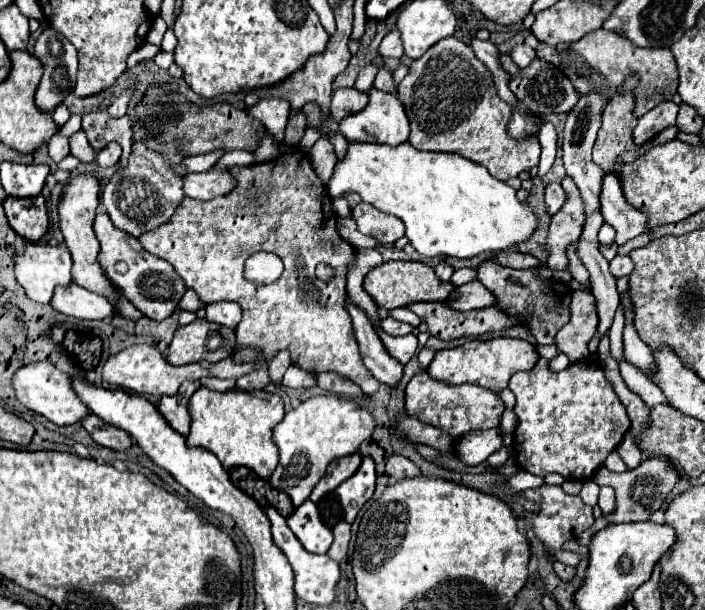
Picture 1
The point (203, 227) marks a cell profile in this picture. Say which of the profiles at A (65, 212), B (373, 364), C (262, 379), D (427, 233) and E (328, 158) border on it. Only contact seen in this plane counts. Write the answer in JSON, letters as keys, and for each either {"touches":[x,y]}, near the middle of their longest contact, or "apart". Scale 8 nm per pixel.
{"A":"apart","B":{"touches":[357,343]},"C":{"touches":[250,370]},"D":{"touches":[327,192]},"E":{"touches":[314,170]}}

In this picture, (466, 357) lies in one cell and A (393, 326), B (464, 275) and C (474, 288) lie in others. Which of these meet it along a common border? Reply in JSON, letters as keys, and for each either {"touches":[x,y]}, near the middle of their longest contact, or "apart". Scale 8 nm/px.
{"A":"apart","B":"apart","C":"apart"}

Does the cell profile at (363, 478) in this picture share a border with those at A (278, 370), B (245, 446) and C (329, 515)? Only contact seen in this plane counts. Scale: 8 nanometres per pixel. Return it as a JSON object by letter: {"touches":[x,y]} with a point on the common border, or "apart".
{"A":"apart","B":"apart","C":{"touches":[339,503]}}

